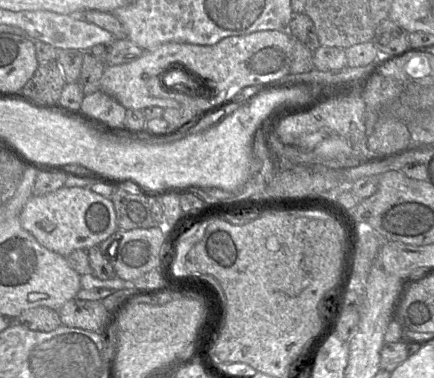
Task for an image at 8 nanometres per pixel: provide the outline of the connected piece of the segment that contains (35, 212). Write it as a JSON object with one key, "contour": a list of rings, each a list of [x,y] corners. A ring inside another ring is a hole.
{"contour":[[[61,187],[43,196],[32,196],[20,213],[20,224],[45,248],[67,257],[71,252],[98,247],[118,230],[117,216],[110,198],[88,187]]]}

